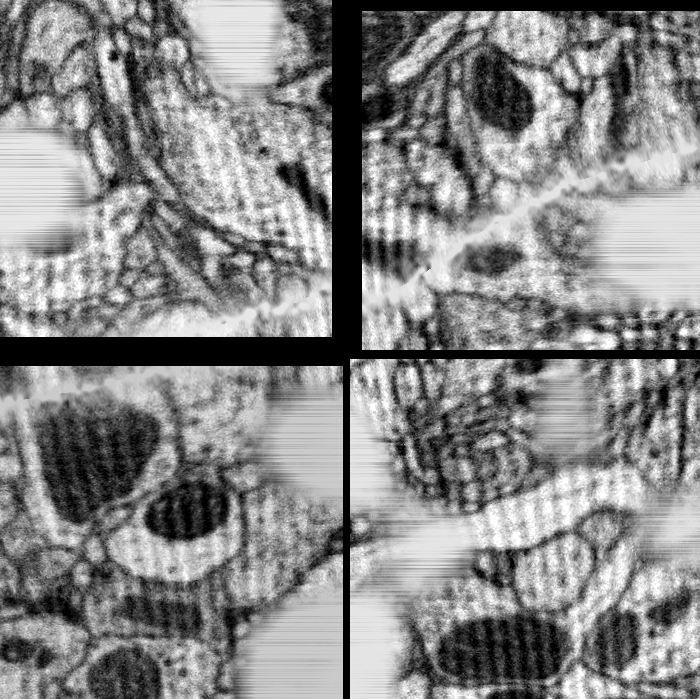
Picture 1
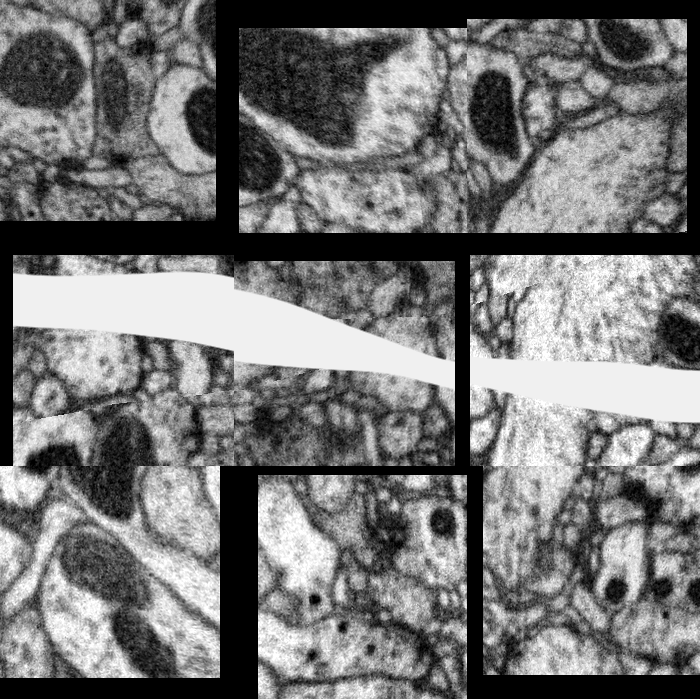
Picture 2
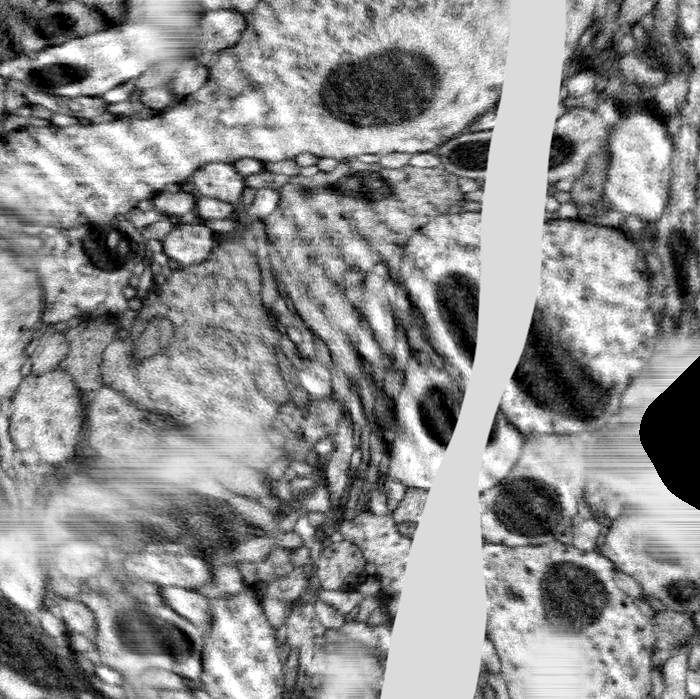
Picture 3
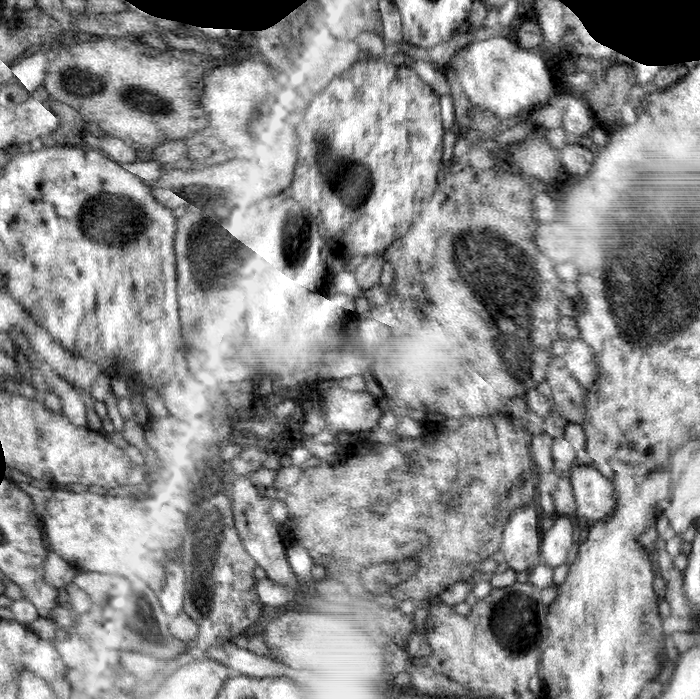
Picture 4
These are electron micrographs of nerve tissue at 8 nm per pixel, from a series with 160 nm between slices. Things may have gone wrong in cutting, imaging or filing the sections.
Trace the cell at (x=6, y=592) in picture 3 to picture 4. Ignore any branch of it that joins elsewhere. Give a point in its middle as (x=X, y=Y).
(x=187, y=691)

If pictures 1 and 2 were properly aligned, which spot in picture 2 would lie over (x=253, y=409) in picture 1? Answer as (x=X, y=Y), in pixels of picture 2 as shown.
(x=356, y=211)

